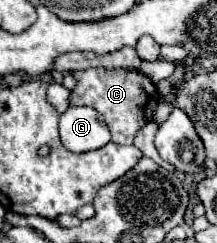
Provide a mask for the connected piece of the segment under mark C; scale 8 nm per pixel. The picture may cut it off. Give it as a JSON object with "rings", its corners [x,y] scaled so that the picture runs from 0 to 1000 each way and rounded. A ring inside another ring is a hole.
{"rings":[[[484,276],[327,292],[327,309],[355,325],[355,350],[318,391],[318,432],[410,432],[447,449],[512,539],[512,580],[548,597],[613,597],[622,556],[705,490],[705,457],[733,416],[733,383],[696,325],[677,325],[650,292]]]}

